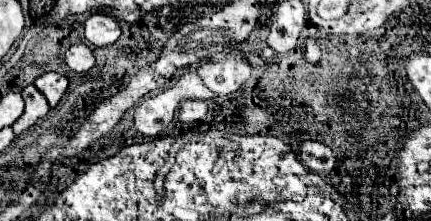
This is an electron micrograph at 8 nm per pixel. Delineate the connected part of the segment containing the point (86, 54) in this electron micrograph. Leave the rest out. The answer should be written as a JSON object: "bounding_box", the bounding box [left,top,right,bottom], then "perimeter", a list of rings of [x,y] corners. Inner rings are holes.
{"bounding_box":[65,43,95,73],"perimeter":[[[75,43],[67,49],[65,53],[65,63],[69,65],[69,69],[73,69],[75,73],[85,73],[95,65],[95,55],[91,51],[89,45],[85,43]]]}

